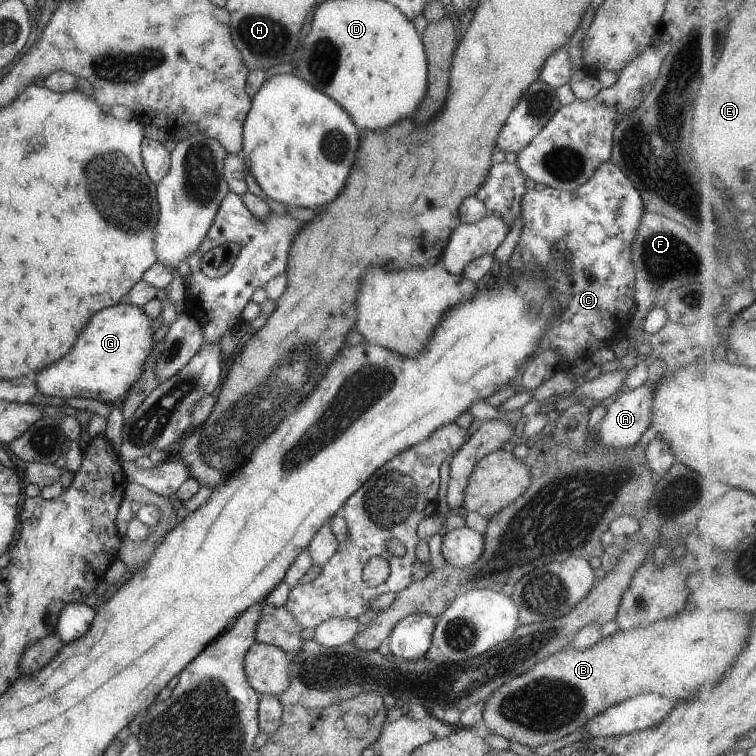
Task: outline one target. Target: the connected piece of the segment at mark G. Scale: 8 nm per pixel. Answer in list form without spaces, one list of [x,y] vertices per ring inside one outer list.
[[[119,302],[95,312],[89,318],[89,322],[83,326],[83,330],[77,334],[77,340],[73,342],[71,350],[65,356],[32,374],[37,392],[65,400],[87,398],[106,403],[108,406],[120,405],[128,394],[129,388],[137,382],[140,374],[145,370],[143,368],[145,358],[149,355],[154,356],[155,347],[152,345],[152,336],[155,332],[151,331],[151,322],[151,318],[144,313],[143,308],[127,303]]]

